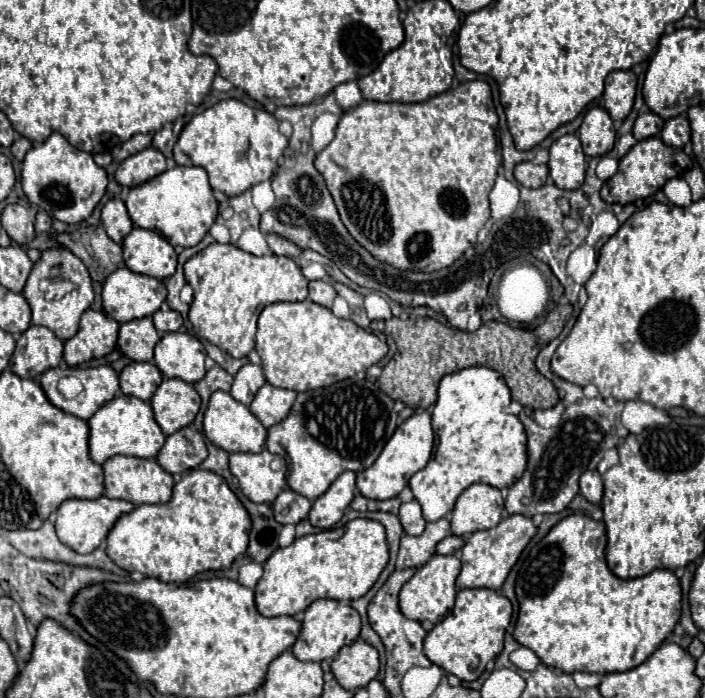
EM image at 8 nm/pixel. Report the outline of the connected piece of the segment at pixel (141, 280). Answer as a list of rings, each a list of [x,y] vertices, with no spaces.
[[[118,269],[114,271],[102,285],[102,305],[104,305],[104,311],[116,319],[118,323],[128,323],[128,321],[134,321],[134,319],[142,319],[142,317],[150,317],[154,315],[160,305],[166,301],[166,287],[160,279],[156,277],[148,277],[148,275],[140,275],[140,273],[134,273],[130,269]]]

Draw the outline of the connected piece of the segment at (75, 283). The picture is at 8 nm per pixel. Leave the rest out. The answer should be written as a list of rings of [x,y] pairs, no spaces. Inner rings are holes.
[[[52,247],[42,251],[42,257],[38,263],[34,263],[34,269],[26,281],[22,295],[26,297],[32,309],[32,323],[48,327],[62,341],[68,341],[76,335],[80,315],[94,301],[94,289],[88,269],[76,255],[72,255],[68,249],[62,247]]]

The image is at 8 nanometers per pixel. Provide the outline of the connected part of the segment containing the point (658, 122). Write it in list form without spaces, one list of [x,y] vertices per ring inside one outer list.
[[[646,111],[646,113],[640,113],[640,115],[638,115],[638,119],[636,119],[636,123],[634,123],[632,135],[636,137],[636,141],[648,139],[648,137],[652,137],[652,135],[660,135],[662,127],[664,127],[664,119],[662,119],[660,115],[652,113],[652,111]]]

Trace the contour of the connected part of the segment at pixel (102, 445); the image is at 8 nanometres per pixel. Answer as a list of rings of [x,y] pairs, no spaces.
[[[118,395],[116,399],[108,401],[96,415],[90,417],[90,457],[94,463],[106,463],[114,455],[132,455],[132,457],[144,457],[152,459],[162,449],[166,435],[162,433],[160,425],[154,419],[154,411],[150,403],[130,397],[130,395]]]

